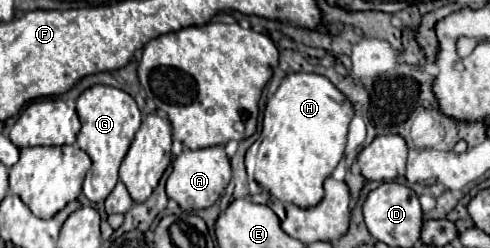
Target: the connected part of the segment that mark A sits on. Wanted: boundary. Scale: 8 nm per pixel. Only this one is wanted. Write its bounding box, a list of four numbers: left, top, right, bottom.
[166,145,230,211]

